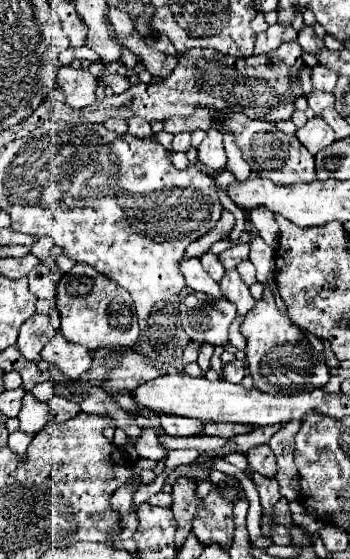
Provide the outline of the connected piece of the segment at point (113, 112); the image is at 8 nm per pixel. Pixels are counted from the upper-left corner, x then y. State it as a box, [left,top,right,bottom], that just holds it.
[59,42,303,122]

